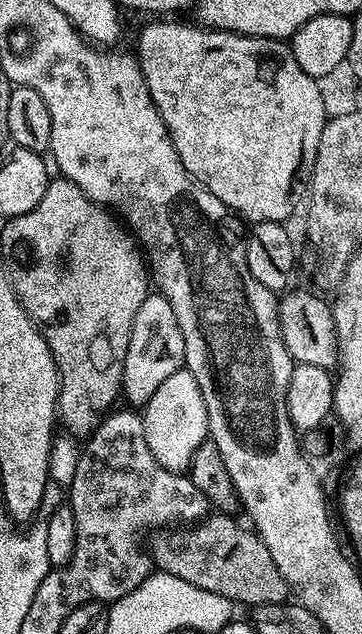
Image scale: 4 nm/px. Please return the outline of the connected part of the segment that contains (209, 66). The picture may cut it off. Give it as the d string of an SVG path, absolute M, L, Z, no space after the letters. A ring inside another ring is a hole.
M154 18L151 20L154 21L151 24L144 25L142 33L138 36L136 59L142 68L144 82L152 94L152 102L180 154L180 162L184 162L187 170L194 175L194 179L200 181L212 194L216 194L216 198L220 198L220 202L224 202L224 206L241 217L243 221L289 221L288 218L293 214L298 199L301 196L303 199L307 195L310 175L316 162L316 150L320 146L320 134L328 119L317 79L304 74L304 70L300 70L300 62L296 62L289 43L269 40L263 36L241 36L239 32L223 32L205 26L193 28L190 24L177 24L174 21L177 19L174 18Z

